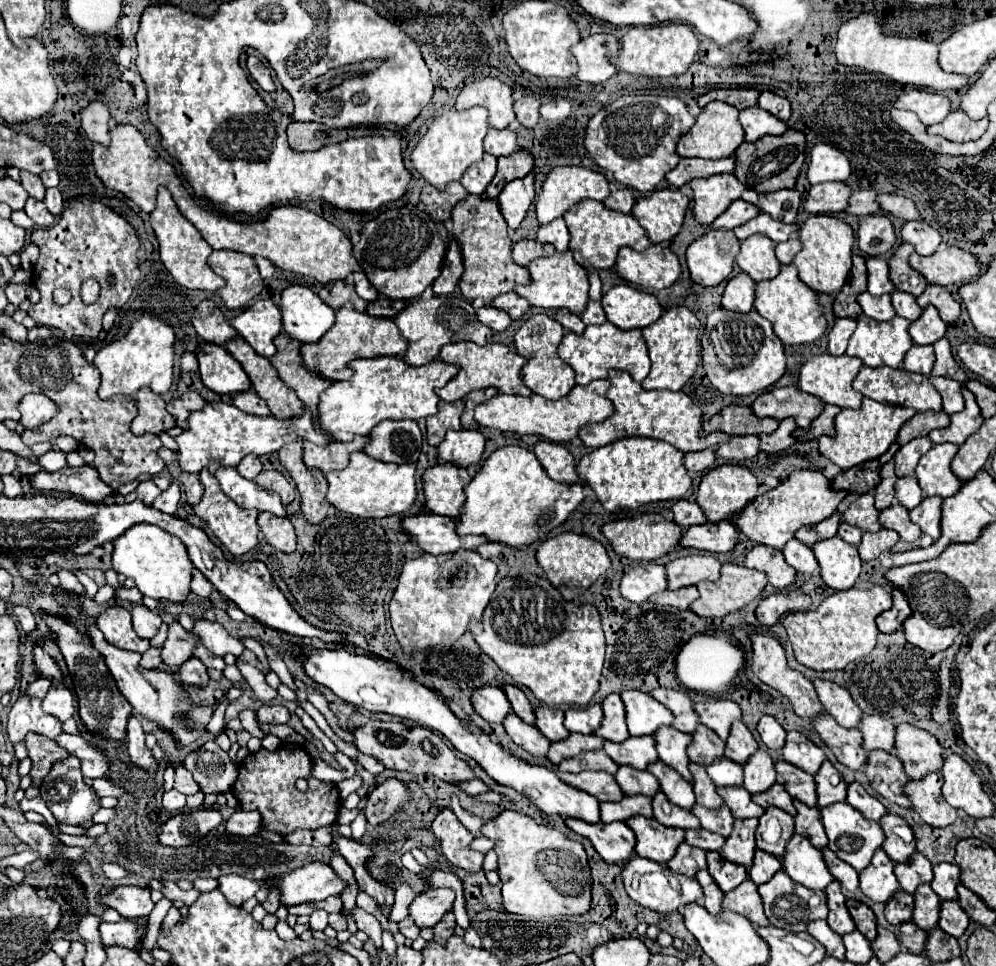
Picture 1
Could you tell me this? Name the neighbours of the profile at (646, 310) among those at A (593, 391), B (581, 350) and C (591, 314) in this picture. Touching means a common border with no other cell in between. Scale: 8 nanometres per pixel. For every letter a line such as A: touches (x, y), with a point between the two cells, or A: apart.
A: apart
B: touches (622, 329)
C: touches (603, 310)

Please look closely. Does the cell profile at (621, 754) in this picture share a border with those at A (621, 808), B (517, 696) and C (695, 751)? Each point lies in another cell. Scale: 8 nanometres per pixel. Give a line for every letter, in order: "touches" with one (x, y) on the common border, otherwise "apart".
A: apart
B: apart
C: apart

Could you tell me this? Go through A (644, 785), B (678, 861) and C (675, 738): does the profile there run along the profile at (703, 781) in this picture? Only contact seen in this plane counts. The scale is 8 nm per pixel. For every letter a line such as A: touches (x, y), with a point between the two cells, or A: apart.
A: apart
B: apart
C: touches (690, 772)

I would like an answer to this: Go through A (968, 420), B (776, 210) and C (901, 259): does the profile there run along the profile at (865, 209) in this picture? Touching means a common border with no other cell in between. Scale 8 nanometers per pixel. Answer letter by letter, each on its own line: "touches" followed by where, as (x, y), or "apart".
A: apart
B: apart
C: apart

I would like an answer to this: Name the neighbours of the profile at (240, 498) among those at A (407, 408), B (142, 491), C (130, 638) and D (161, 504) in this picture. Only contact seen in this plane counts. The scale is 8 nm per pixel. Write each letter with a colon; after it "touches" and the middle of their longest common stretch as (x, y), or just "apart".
A: touches (223, 466)
B: apart
C: apart
D: apart

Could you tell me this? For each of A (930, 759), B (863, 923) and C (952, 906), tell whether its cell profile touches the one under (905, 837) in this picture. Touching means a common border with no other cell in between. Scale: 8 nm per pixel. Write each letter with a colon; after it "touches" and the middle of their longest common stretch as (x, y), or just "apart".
A: apart
B: apart
C: apart

